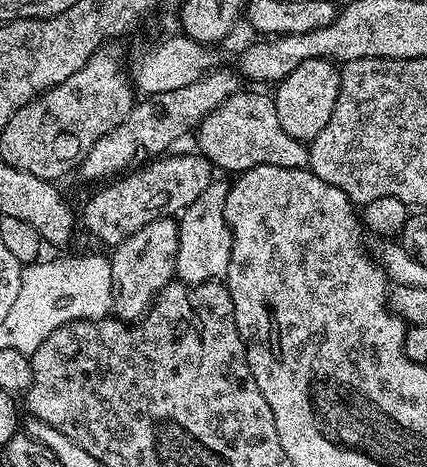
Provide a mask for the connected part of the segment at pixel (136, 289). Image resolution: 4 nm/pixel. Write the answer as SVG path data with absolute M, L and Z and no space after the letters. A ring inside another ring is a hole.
M164 217L149 221L141 229L134 231L125 241L116 245L111 254L111 298L113 311L124 321L139 321L151 310L151 304L161 293L161 289L176 278L175 258L179 225L174 218Z

